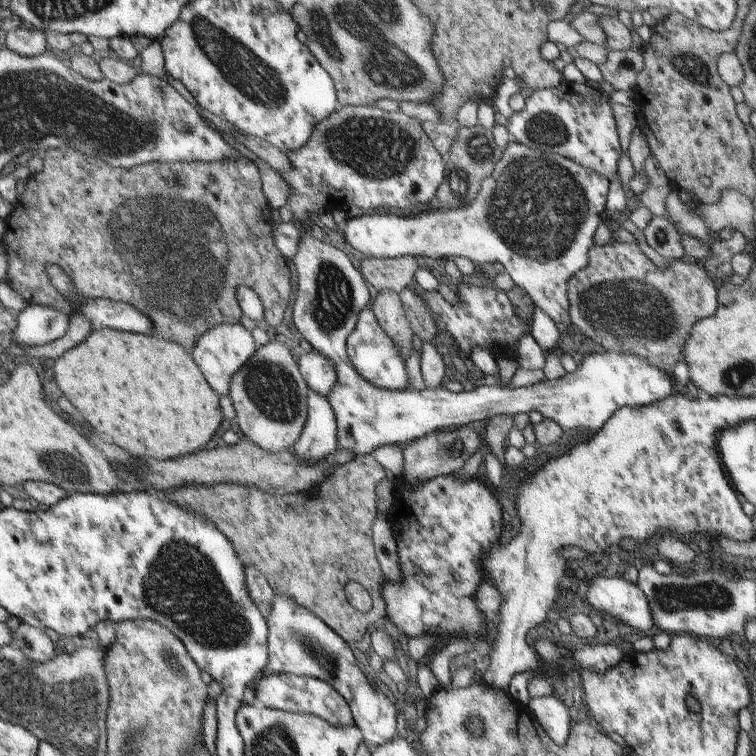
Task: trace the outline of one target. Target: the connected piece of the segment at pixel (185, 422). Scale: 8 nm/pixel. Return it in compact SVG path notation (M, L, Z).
M110 327L95 329L86 342L57 359L55 371L65 396L83 414L86 422L106 438L112 436L111 440L135 457L168 460L181 458L184 454L193 455L208 444L222 424L218 395L210 388L190 354L169 337L132 334Z

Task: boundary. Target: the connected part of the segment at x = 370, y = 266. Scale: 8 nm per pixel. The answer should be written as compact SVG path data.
M414 256L383 259L366 257L358 263L376 293L388 290L400 294L414 281L414 272L419 268Z

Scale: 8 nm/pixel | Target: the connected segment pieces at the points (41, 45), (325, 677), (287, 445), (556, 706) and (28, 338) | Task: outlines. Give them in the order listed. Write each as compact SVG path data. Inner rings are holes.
M23 25L8 32L8 48L13 48L14 52L22 56L42 56L51 51L48 38L42 30L33 26Z
M275 594L270 608L270 664L262 675L272 672L292 673L329 682L348 701L355 726L366 736L369 747L390 742L397 736L396 716L399 708L382 692L377 692L356 664L347 642L324 620L304 606L298 606L285 594Z
M270 340L233 376L230 397L235 408L235 429L266 453L278 454L292 449L304 433L309 418L310 390L306 383L284 342Z
M556 695L530 699L530 708L541 720L542 728L556 744L563 745L570 736L571 719L569 708Z
M34 304L19 313L19 324L10 340L14 348L48 345L63 337L71 315L54 307Z

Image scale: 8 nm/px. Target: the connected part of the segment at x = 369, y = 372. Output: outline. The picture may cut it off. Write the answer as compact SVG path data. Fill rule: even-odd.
M366 308L361 311L357 326L348 338L349 358L353 361L354 368L358 370L370 382L378 388L386 390L409 390L408 374L406 374L406 364L400 358L400 350L396 344L390 340L390 336L380 328L376 316L371 309Z

